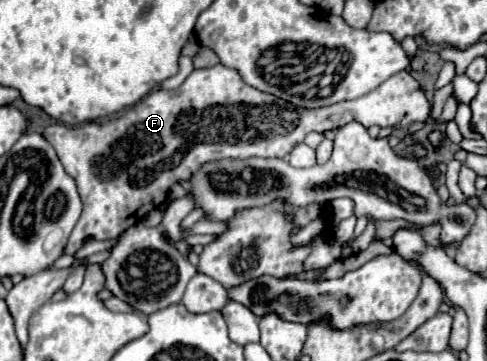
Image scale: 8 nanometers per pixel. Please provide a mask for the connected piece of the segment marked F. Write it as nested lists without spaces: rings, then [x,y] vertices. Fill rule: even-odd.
[[[216,65],[218,69],[194,69],[186,81],[174,89],[164,91],[156,89],[150,91],[140,99],[138,105],[130,107],[120,117],[108,119],[106,123],[92,121],[82,123],[78,127],[68,125],[50,125],[44,129],[46,141],[58,151],[58,157],[70,177],[76,179],[78,193],[82,197],[84,209],[82,215],[70,233],[70,239],[64,247],[64,251],[78,251],[84,243],[84,237],[94,237],[98,241],[102,239],[116,239],[126,231],[130,225],[136,225],[136,219],[144,219],[152,209],[160,207],[164,203],[164,197],[168,189],[178,181],[188,181],[196,169],[200,169],[202,163],[214,161],[214,159],[248,159],[248,157],[284,157],[288,155],[310,131],[326,133],[330,129],[340,129],[350,121],[358,121],[364,127],[406,127],[408,123],[426,121],[428,119],[428,103],[420,89],[420,85],[414,81],[414,77],[408,71],[400,71],[386,79],[380,87],[366,93],[364,97],[342,101],[330,107],[322,109],[300,109],[294,107],[288,101],[282,101],[270,93],[262,93],[242,81],[236,69]]]

